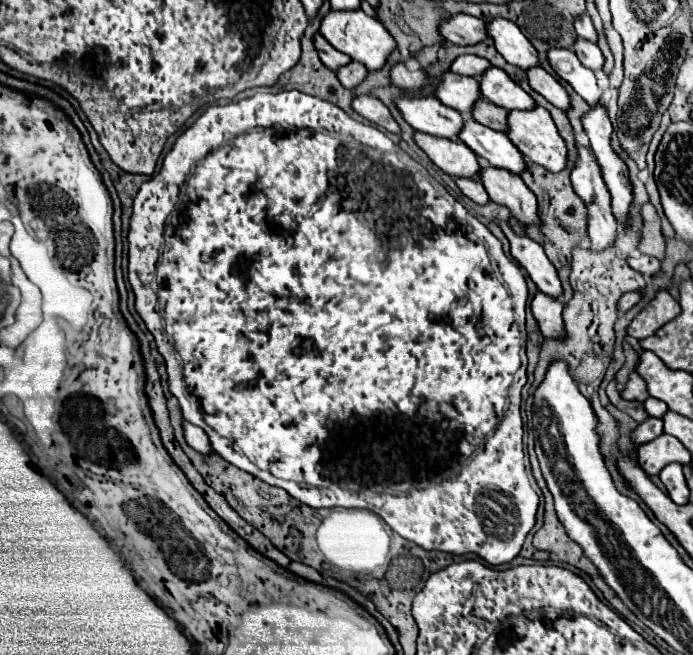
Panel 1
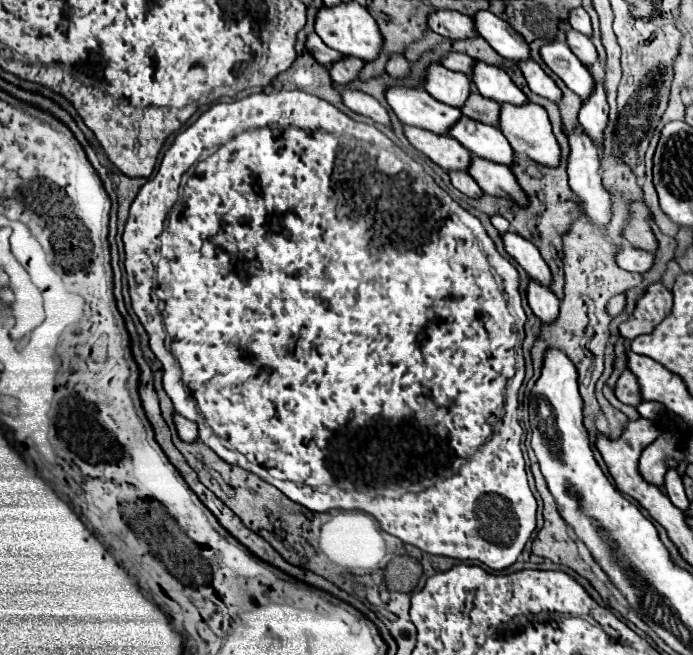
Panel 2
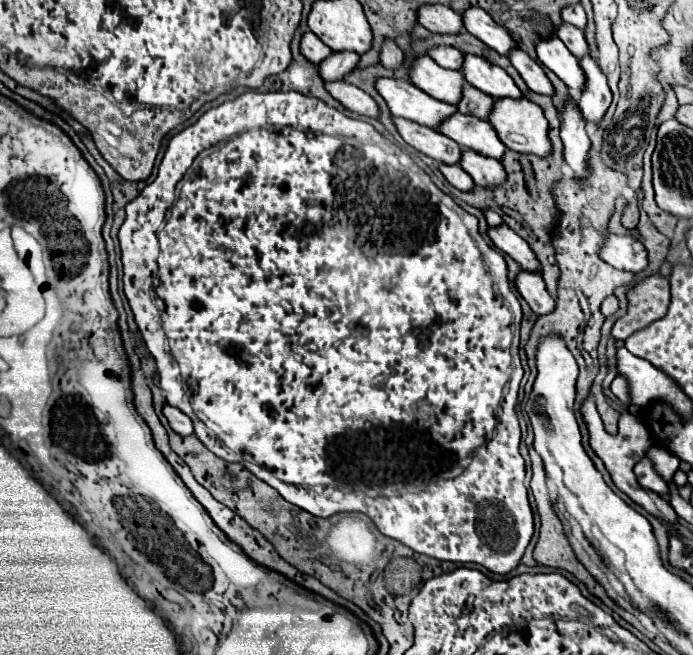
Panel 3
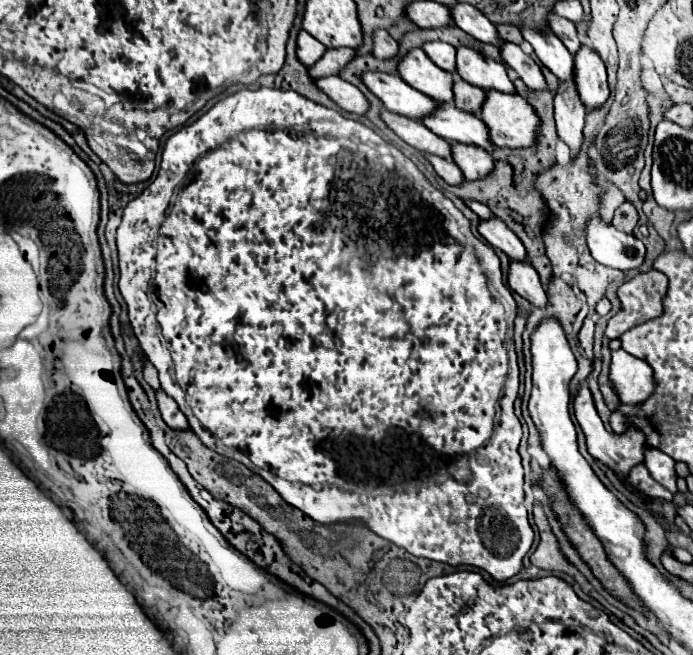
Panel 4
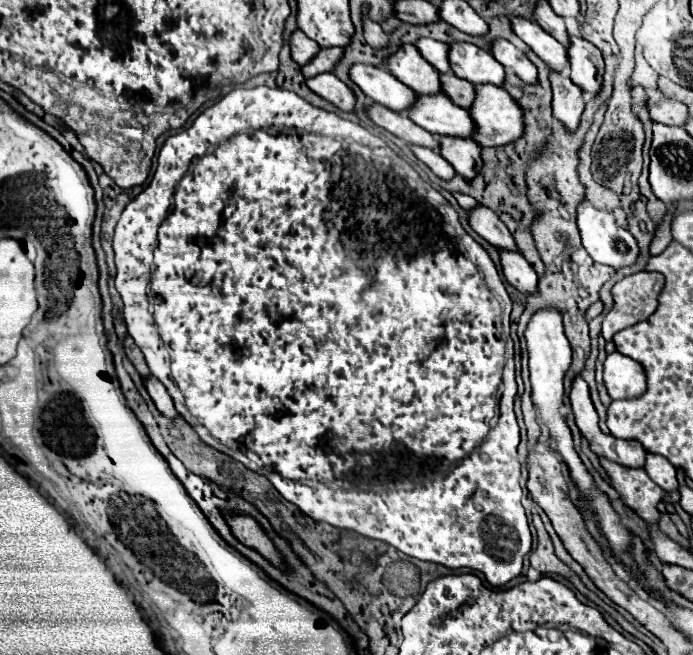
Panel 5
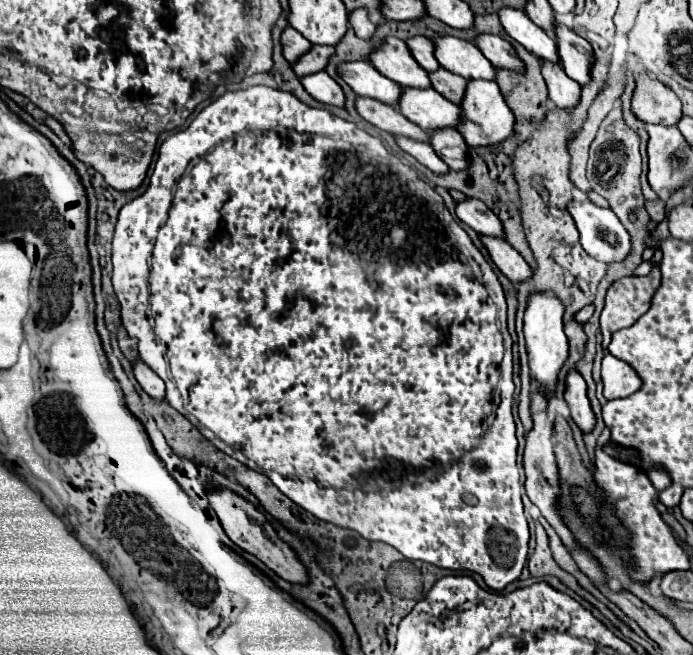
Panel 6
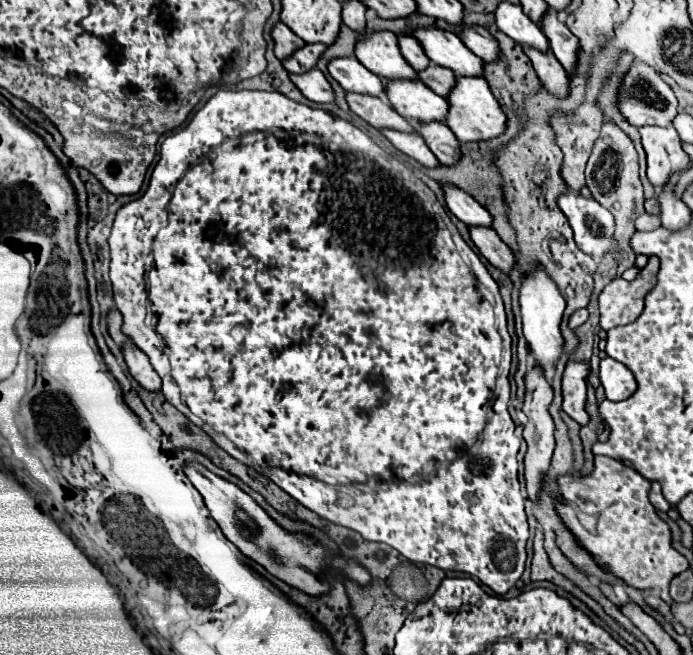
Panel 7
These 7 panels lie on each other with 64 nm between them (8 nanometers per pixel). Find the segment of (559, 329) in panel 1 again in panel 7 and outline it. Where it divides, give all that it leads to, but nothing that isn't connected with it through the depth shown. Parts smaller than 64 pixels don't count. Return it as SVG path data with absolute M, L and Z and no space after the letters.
M468 226L470 230L470 238L474 242L474 246L480 250L480 254L496 268L500 268L502 272L508 272L514 266L514 254L512 250L496 236L496 232L492 228L484 228L484 226Z

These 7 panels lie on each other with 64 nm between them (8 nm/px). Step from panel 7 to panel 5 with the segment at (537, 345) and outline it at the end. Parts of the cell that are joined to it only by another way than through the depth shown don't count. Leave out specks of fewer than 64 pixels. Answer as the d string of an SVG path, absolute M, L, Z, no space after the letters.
M542 308L536 310L526 326L524 332L526 344L528 344L528 356L530 356L530 382L532 382L532 400L536 406L536 414L538 414L538 424L544 426L548 430L548 434L554 440L554 450L562 456L570 478L574 480L574 484L580 488L580 492L592 502L598 520L602 524L602 530L608 538L608 542L612 544L612 548L616 550L616 556L622 558L622 562L630 568L636 568L636 564L630 560L628 556L628 544L630 544L630 532L626 530L626 526L622 524L620 516L616 514L616 510L610 506L610 500L606 494L602 494L596 486L592 476L588 474L588 470L584 468L582 460L578 458L574 444L572 444L572 436L570 430L566 426L564 416L560 414L560 406L562 406L562 398L564 398L564 372L568 370L570 362L572 362L572 350L568 344L568 338L564 334L564 326L562 326L562 316L558 308Z

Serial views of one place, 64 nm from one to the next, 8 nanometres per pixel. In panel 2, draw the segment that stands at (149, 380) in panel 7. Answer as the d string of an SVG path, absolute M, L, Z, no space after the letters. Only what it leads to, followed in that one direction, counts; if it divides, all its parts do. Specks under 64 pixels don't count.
M174 414L174 426L178 430L178 436L184 440L184 442L192 442L198 438L198 428L194 422L190 422L188 418L180 416L180 414Z

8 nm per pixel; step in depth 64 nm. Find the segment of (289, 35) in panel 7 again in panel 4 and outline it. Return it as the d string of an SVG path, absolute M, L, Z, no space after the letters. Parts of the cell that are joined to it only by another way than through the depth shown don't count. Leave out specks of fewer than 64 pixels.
M300 30L298 32L298 40L296 40L296 56L304 66L314 66L322 54L326 52L324 44L320 44L316 38L312 38L308 32Z

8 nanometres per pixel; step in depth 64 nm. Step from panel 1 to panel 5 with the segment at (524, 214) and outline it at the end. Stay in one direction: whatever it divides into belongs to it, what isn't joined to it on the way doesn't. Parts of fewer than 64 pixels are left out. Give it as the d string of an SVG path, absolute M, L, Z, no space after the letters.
M440 136L438 142L440 142L440 156L452 164L456 174L464 178L476 176L476 172L482 166L482 158L480 158L480 146L474 144L474 140Z

